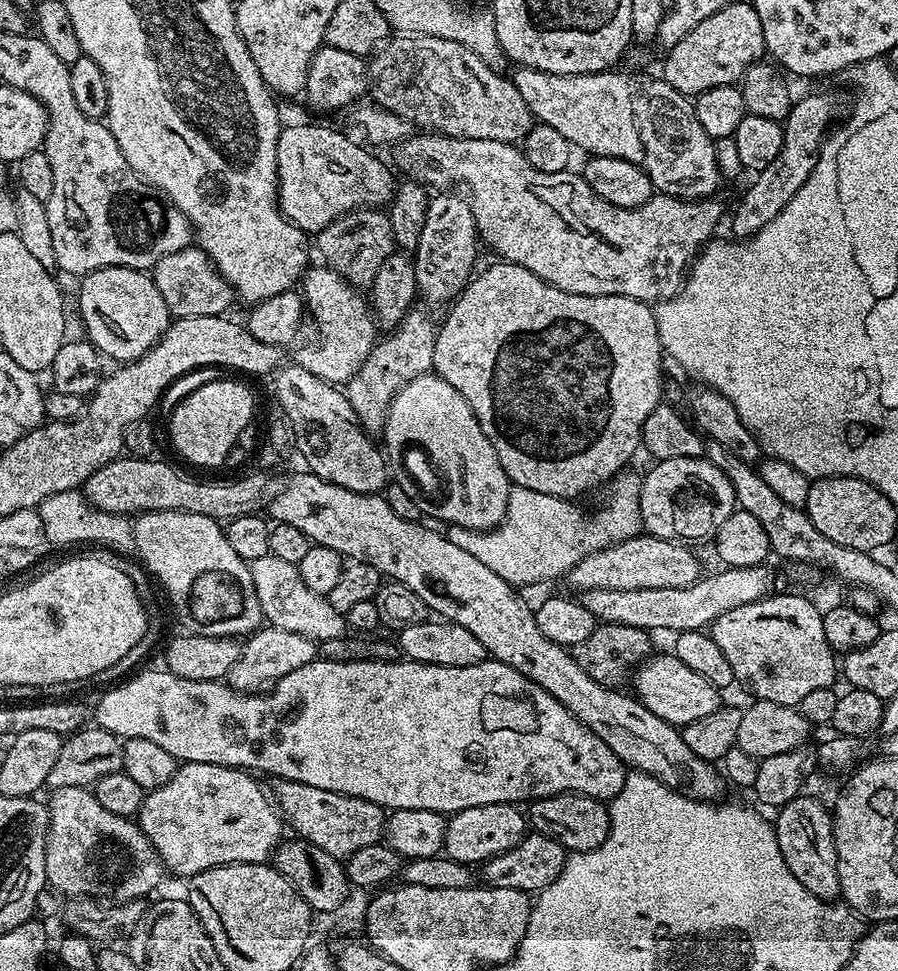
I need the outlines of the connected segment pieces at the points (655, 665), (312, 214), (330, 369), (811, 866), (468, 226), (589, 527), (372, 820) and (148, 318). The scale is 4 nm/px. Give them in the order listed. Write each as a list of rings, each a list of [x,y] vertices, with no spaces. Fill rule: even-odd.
[[[674,654],[668,656],[653,655],[639,665],[634,672],[636,699],[643,702],[650,714],[658,714],[667,724],[683,726],[690,722],[698,722],[698,718],[706,718],[706,714],[714,714],[714,710],[722,707],[721,689],[715,688],[702,674],[690,670],[686,662],[682,662]]]
[[[324,124],[281,127],[278,138],[281,214],[305,234],[317,234],[348,212],[387,205],[397,185],[397,181],[392,180],[393,169],[388,169],[374,153],[367,152],[372,150],[360,144],[355,144],[346,133]]]
[[[312,266],[302,277],[302,299],[307,315],[316,323],[320,341],[313,348],[302,349],[298,363],[328,384],[347,385],[348,379],[360,369],[362,362],[366,362],[372,347],[378,343],[376,317],[365,293],[345,281],[334,269]]]
[[[801,794],[791,800],[789,804],[782,805],[775,813],[776,849],[782,854],[785,869],[792,875],[793,880],[799,882],[800,887],[808,891],[817,902],[832,902],[840,896],[840,879],[838,878],[838,854],[834,846],[834,826],[832,825],[832,812],[820,800],[815,800],[809,794]]]
[[[436,194],[429,199],[426,210],[426,226],[422,226],[422,238],[414,249],[416,266],[416,290],[432,304],[444,304],[456,299],[474,275],[478,233],[472,205],[463,195]]]
[[[632,470],[615,477],[608,501],[597,512],[583,512],[579,503],[563,496],[538,494],[538,490],[513,487],[508,493],[508,509],[504,520],[489,532],[479,532],[455,526],[447,529],[454,546],[466,550],[478,562],[483,562],[507,584],[540,584],[543,580],[565,577],[578,562],[590,554],[626,538],[641,535],[644,523],[640,513],[640,481]],[[616,484],[616,485],[615,485]]]
[[[279,778],[271,781],[270,796],[274,801],[281,817],[286,821],[287,827],[292,828],[297,837],[309,840],[318,850],[326,850],[333,858],[343,861],[354,854],[354,850],[362,850],[362,846],[374,846],[384,839],[385,809],[374,802],[366,802],[366,798],[354,798],[334,790],[318,790],[318,786],[303,784],[297,780],[282,780]]]
[[[110,266],[94,270],[80,284],[80,316],[84,319],[87,339],[101,357],[115,362],[142,358],[168,329],[170,313],[151,275],[139,268]]]

